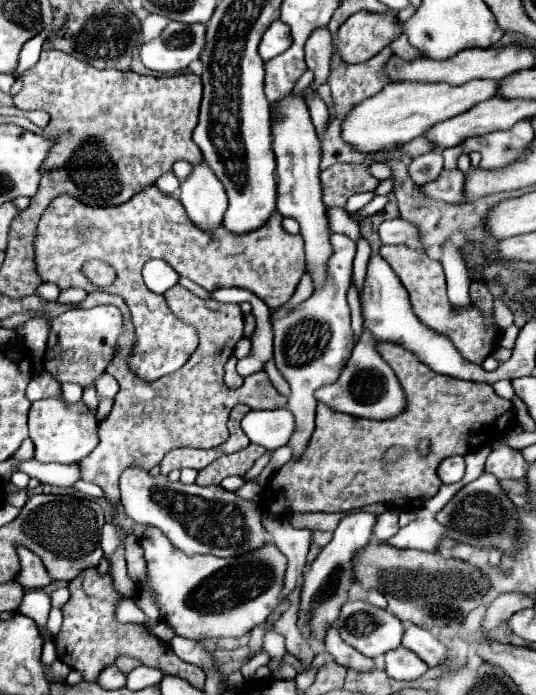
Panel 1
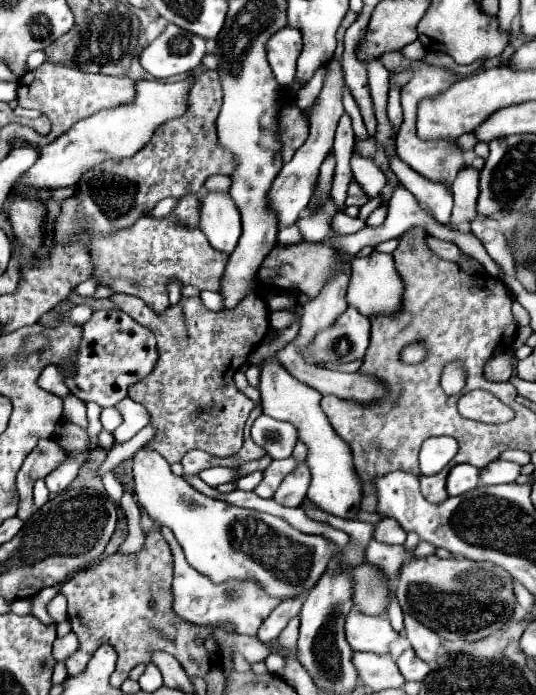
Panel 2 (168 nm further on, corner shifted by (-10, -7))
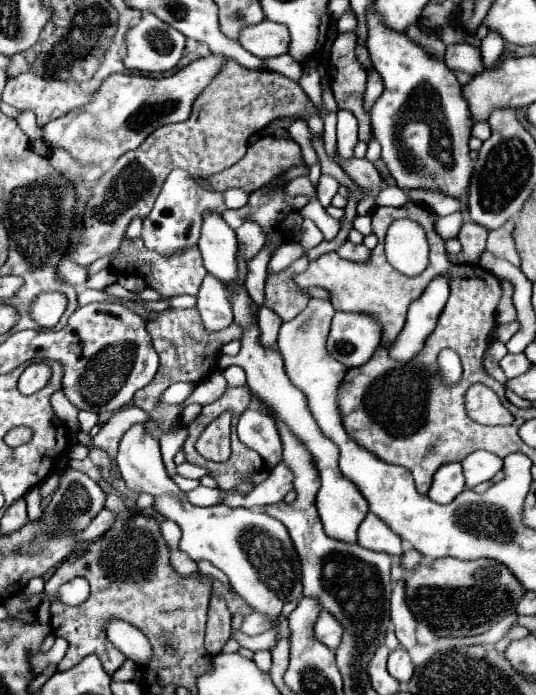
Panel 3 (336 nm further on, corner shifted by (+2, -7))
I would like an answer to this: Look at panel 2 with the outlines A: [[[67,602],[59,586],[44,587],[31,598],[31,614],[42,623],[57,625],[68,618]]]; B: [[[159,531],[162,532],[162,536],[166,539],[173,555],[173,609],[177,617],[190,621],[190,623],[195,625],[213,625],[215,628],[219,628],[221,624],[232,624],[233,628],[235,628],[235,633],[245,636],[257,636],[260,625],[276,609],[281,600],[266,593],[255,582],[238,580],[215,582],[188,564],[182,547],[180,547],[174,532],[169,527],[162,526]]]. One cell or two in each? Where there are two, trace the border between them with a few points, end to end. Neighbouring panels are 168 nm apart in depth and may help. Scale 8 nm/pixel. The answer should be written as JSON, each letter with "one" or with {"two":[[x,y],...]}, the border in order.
{"A":{"two":[[58,592],[45,606],[48,614],[56,624]]},"B":"one"}

